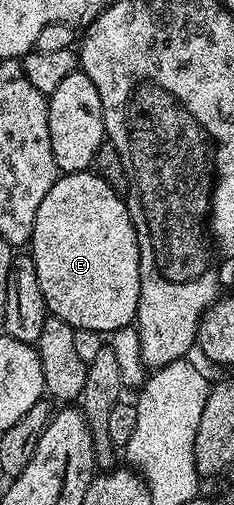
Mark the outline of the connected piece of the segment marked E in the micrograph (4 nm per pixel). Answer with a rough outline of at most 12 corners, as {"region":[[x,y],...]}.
{"region":[[91,170],[42,197],[30,254],[49,312],[133,326],[138,233]]}

